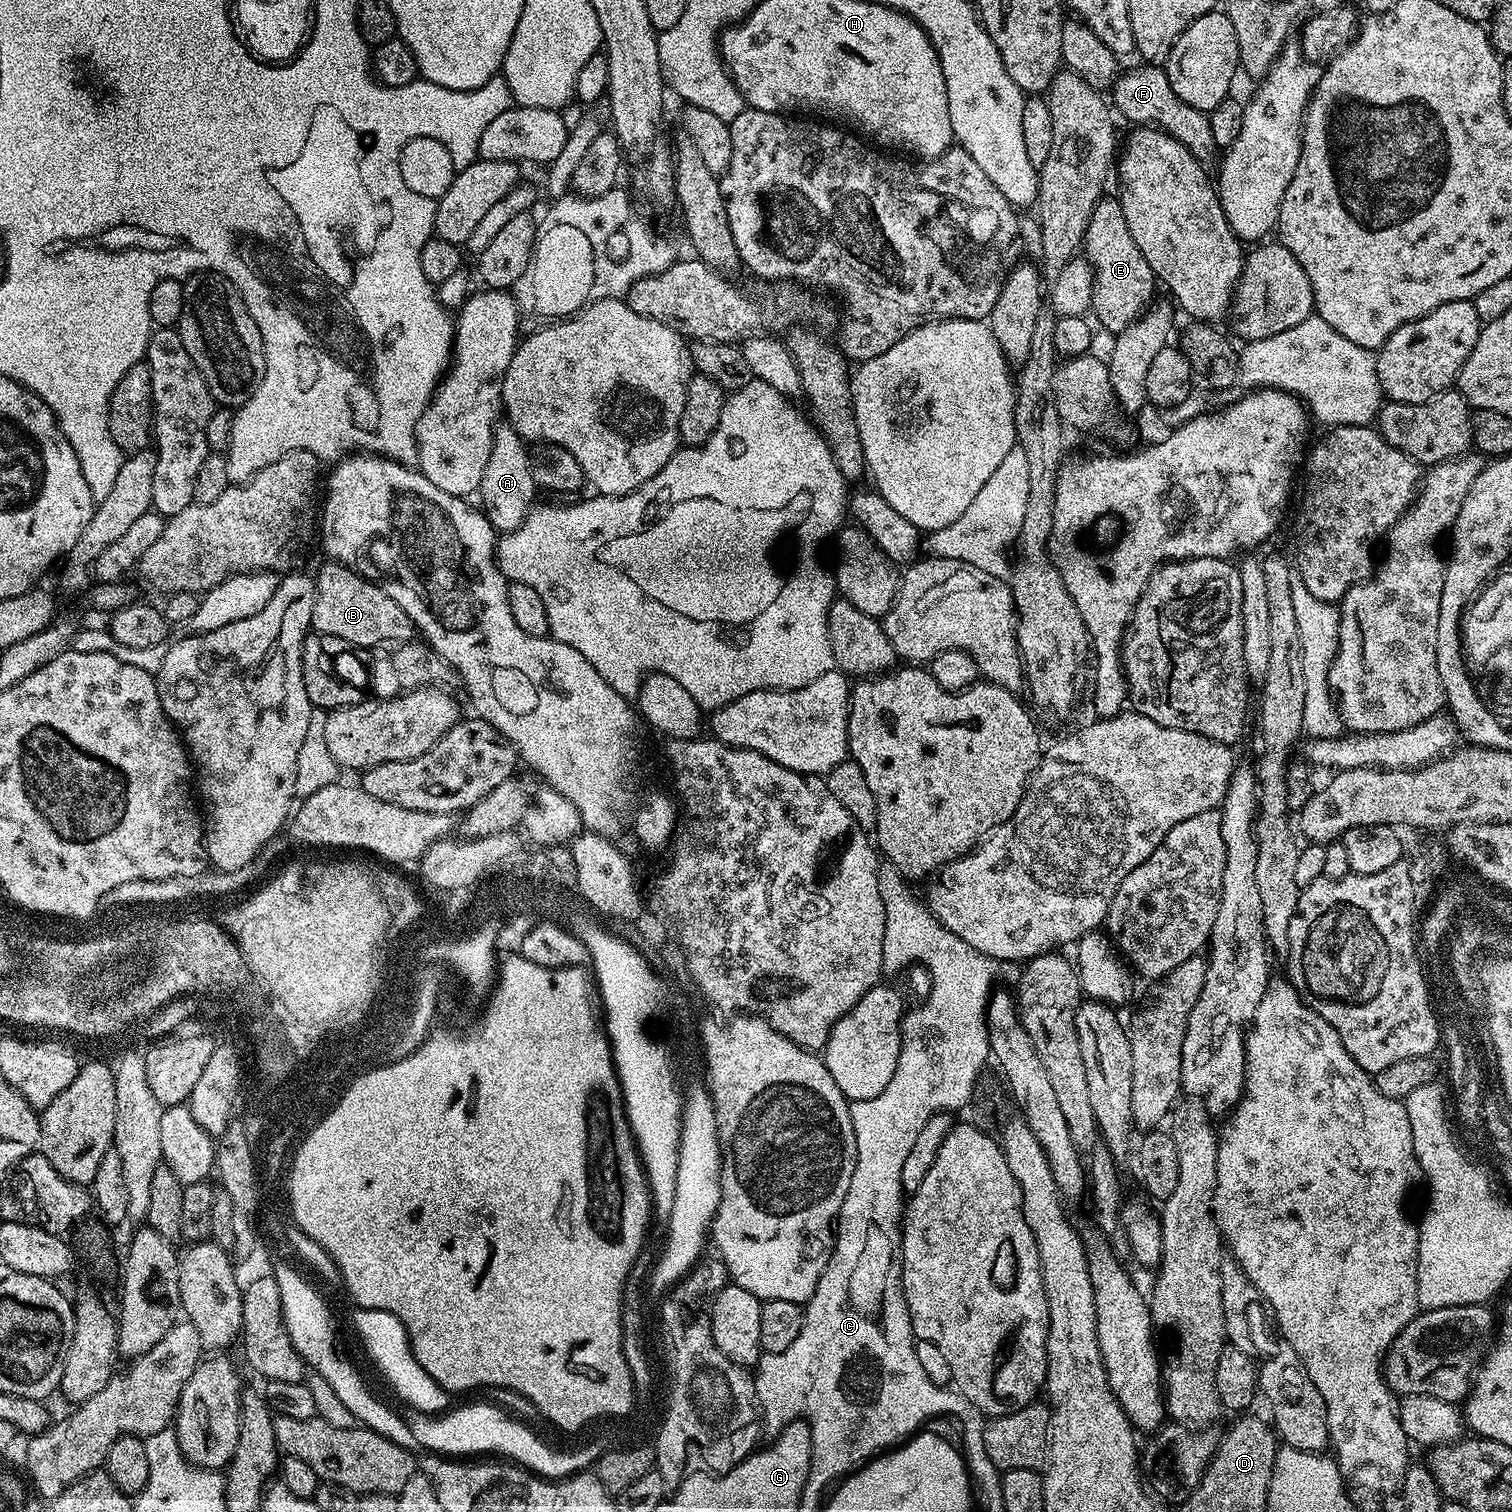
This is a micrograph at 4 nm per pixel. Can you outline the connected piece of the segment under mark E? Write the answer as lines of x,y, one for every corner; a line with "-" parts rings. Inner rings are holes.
1101,198
1094,206
1086,226
1082,250
1092,265
1090,312
1096,315
1095,323
1100,323
1109,334
1126,330
1126,326
1139,320
1144,309
1153,303
1152,291
1158,288
1158,281
1150,270
1150,262
1142,258
1142,250
1138,250
1130,234
1130,226
1126,226
1126,214
1122,214
1119,199

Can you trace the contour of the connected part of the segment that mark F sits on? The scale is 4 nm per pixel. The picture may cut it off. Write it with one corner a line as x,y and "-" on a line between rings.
1144,62
1139,66
1141,68
1132,68
1125,76
1124,73
1117,75
1116,83
1110,89
1110,100
1115,111
1120,111
1126,119
1133,120
1133,125
1155,126
1162,132
1168,132
1175,140
1186,145
1190,154
1194,154
1194,158
1201,164
1211,165
1211,160
1217,159
1218,149
1214,134
1210,131
1208,113
1194,110
1194,106
1186,106
1186,102
1182,102
1182,98
1174,94
1163,67
1152,62

